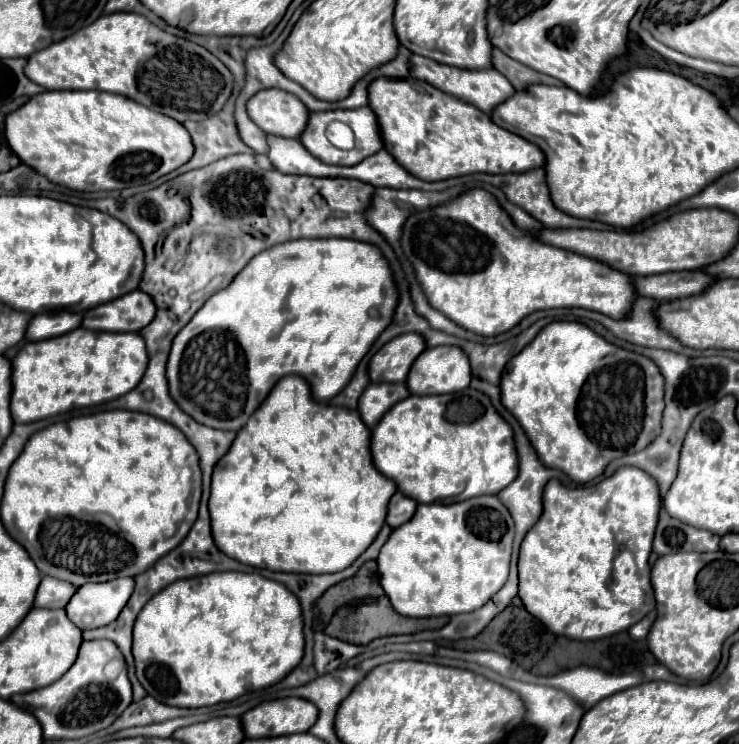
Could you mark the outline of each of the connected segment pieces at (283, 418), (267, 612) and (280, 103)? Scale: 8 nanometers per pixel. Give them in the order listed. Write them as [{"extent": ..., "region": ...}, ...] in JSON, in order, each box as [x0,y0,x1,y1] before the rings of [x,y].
[{"extent":[208,376,396,574],"region":[[[300,376],[282,378],[278,382],[278,388],[274,388],[274,392],[270,392],[270,396],[266,398],[266,404],[262,404],[262,408],[258,408],[258,412],[254,412],[254,416],[250,416],[246,426],[238,432],[230,452],[218,462],[218,468],[214,468],[208,508],[210,508],[210,518],[212,518],[212,536],[214,536],[214,542],[218,544],[218,548],[222,548],[222,552],[226,552],[230,558],[236,558],[242,564],[256,566],[256,568],[268,568],[268,570],[276,570],[276,572],[330,574],[330,572],[348,568],[376,540],[378,532],[386,524],[388,502],[390,502],[392,494],[396,492],[396,482],[386,478],[384,474],[380,474],[372,462],[370,436],[372,436],[372,432],[358,416],[358,410],[322,404],[322,402],[314,400],[314,396],[310,396],[310,384],[306,384],[306,380],[302,380]]]},{"extent":[132,572,304,708],"region":[[[214,572],[206,576],[194,576],[190,580],[176,580],[170,584],[170,588],[164,588],[142,608],[138,614],[138,620],[134,624],[134,646],[132,654],[136,660],[136,676],[140,684],[146,688],[146,692],[156,698],[162,704],[178,706],[178,708],[202,708],[202,706],[214,706],[218,702],[230,702],[234,698],[240,698],[242,694],[250,690],[262,690],[268,688],[280,680],[284,680],[302,660],[304,656],[304,620],[302,620],[302,606],[300,600],[280,582],[268,580],[260,574],[244,574],[244,572]]]},{"extent":[248,90,310,138],"region":[[[260,90],[248,102],[250,118],[266,132],[284,138],[300,138],[310,110],[286,90]]]}]

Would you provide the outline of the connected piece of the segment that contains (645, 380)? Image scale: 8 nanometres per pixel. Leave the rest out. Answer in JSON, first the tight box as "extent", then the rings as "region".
{"extent":[502,322,664,482],"region":[[[580,322],[548,324],[502,374],[502,404],[518,418],[540,460],[566,472],[574,482],[590,482],[604,474],[610,460],[644,450],[662,432],[664,376],[656,364],[636,352],[618,348]]]}

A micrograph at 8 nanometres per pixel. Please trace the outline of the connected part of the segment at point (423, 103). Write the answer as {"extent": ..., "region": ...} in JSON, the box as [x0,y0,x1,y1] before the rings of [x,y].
{"extent":[368,80,544,180],"region":[[[374,80],[368,88],[370,108],[376,112],[386,148],[414,176],[422,180],[446,180],[476,172],[520,174],[544,168],[544,152],[508,130],[496,126],[490,114],[458,100],[420,80]]]}

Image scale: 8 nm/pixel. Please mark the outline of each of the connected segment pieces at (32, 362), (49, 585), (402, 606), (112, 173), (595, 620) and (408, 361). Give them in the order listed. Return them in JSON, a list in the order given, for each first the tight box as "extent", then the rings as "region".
[{"extent":[12,328,148,424],"region":[[[78,328],[54,340],[26,344],[12,360],[12,368],[12,418],[26,424],[124,396],[142,380],[148,368],[148,350],[137,332],[92,332]]]},{"extent":[34,576,78,608],"region":[[[44,576],[38,592],[36,592],[36,602],[34,606],[40,608],[66,608],[70,598],[74,596],[78,588],[74,584],[66,584],[64,580],[54,580],[52,576]]]},{"extent":[380,496,514,616],"region":[[[478,496],[456,504],[420,504],[414,518],[396,528],[380,550],[380,586],[402,616],[474,612],[506,584],[512,544],[514,520],[498,496]]]},{"extent":[6,90,194,192],"region":[[[50,90],[50,92],[42,92],[38,96],[32,96],[24,106],[20,106],[16,112],[6,116],[6,140],[10,140],[10,148],[14,148],[14,154],[28,166],[32,166],[38,174],[46,176],[50,182],[68,186],[72,190],[84,190],[84,192],[98,192],[98,190],[124,190],[130,186],[142,186],[142,184],[150,184],[166,174],[170,174],[172,170],[180,168],[182,164],[186,164],[192,154],[194,154],[194,144],[192,138],[188,134],[188,130],[176,122],[170,116],[164,116],[160,112],[154,112],[126,96],[120,94],[110,94],[110,92],[100,92],[100,90]]]},{"extent":[518,466,660,640],"region":[[[622,466],[610,478],[586,488],[568,488],[558,480],[550,480],[544,488],[542,518],[530,528],[520,546],[518,596],[526,610],[554,634],[568,634],[574,640],[606,638],[640,622],[656,608],[648,558],[660,508],[658,482],[634,466]]]},{"extent":[370,334,426,382],"region":[[[406,334],[384,344],[370,360],[372,382],[404,382],[414,360],[426,350],[426,340],[420,334]]]}]

